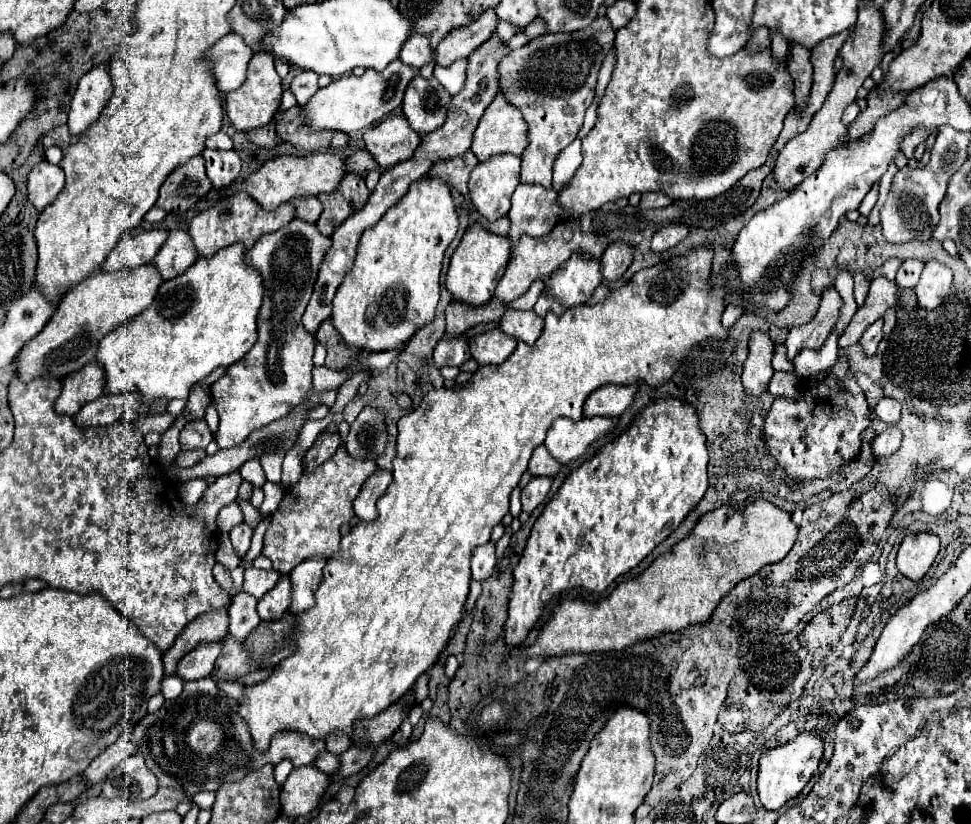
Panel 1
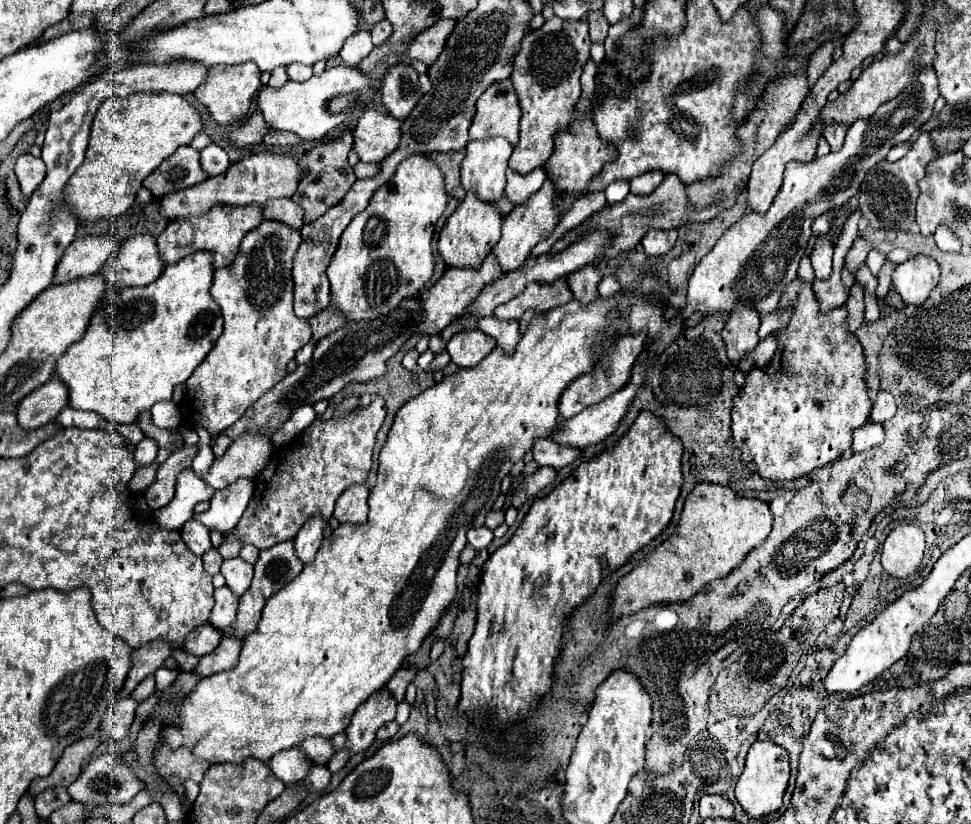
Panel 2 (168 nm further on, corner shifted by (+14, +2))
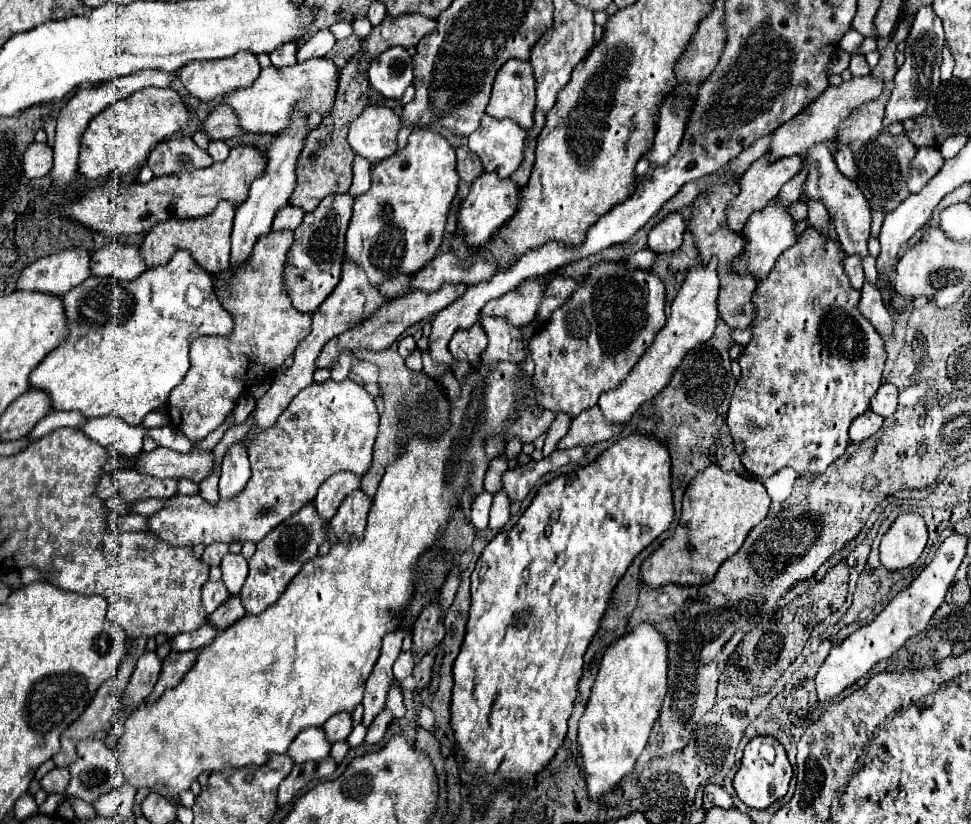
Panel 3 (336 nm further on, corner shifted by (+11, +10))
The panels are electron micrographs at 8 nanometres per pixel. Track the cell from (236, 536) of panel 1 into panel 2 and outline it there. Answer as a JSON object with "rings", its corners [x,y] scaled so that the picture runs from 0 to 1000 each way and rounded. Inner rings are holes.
{"rings":[[[247,580],[241,587],[233,590],[231,595],[220,597],[216,607],[216,619],[210,624],[200,624],[198,629],[216,643],[235,648],[251,624],[251,617],[255,614],[260,597],[262,585],[257,580]]]}

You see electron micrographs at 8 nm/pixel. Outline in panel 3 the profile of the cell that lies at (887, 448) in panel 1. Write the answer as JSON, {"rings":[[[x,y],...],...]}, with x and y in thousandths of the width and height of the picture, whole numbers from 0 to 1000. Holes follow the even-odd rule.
{"rings":[[[893,498],[891,502],[887,502],[885,507],[878,510],[878,515],[874,519],[874,532],[876,532],[876,536],[885,539],[885,536],[893,534],[895,529],[899,529],[907,517],[909,517],[909,505]]]}

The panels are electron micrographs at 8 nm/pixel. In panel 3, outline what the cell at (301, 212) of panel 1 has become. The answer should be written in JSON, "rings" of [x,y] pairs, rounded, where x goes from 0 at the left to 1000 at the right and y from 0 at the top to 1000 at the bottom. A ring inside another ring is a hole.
{"rings":[[[294,248],[291,252],[287,252],[287,257],[283,260],[283,267],[281,267],[281,279],[304,279],[310,267],[312,267],[314,257],[310,252],[304,252],[300,248]]]}

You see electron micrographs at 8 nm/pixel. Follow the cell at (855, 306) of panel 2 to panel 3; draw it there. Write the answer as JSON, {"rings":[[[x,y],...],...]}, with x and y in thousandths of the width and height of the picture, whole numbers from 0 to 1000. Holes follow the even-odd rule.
{"rings":[[[889,345],[887,352],[887,364],[885,364],[885,379],[899,393],[899,398],[905,405],[916,408],[920,403],[920,386],[916,376],[911,374],[905,352],[899,345]]]}

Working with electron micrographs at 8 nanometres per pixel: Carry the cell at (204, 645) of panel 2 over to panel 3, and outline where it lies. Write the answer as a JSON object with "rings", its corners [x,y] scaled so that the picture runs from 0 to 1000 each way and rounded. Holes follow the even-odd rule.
{"rings":[[[238,723],[230,735],[226,735],[219,745],[215,745],[213,752],[215,752],[215,757],[217,757],[219,762],[232,765],[234,760],[242,757],[242,755],[244,755],[246,750],[250,750],[250,748],[252,748],[252,740],[250,740],[250,735],[248,735],[246,723]]]}

